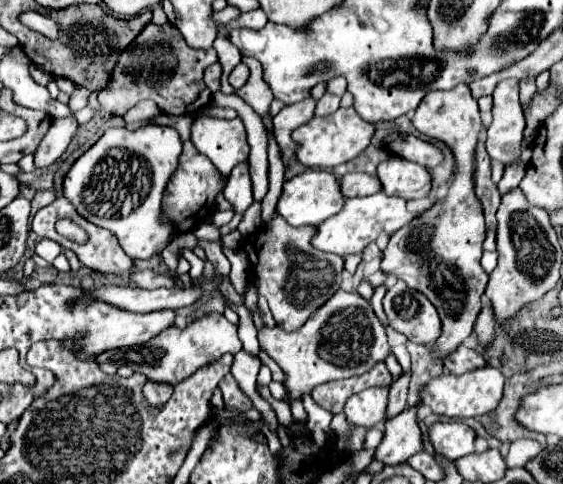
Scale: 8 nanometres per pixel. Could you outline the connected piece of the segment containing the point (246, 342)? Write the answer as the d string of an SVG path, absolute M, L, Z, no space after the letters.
M226 299L226 305L230 306L239 316L238 335L242 342L243 349L254 356L258 356L260 351L259 341L257 339L257 329L253 323L252 316L244 306L235 306Z

